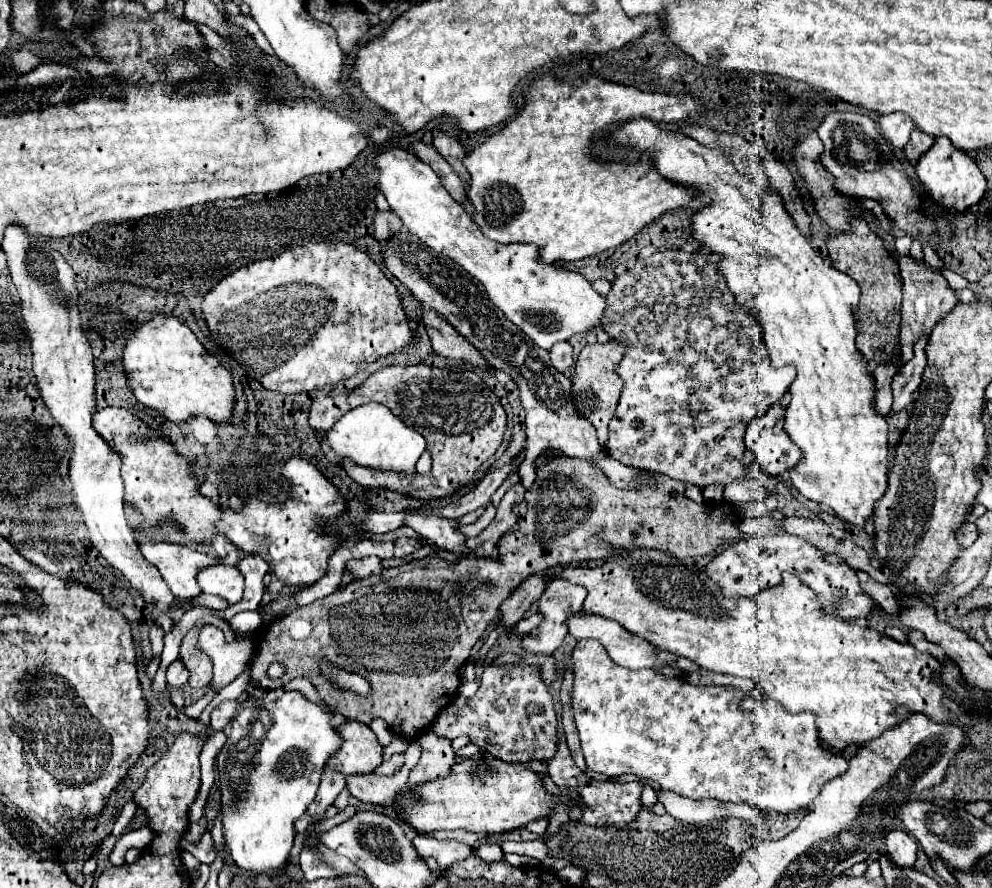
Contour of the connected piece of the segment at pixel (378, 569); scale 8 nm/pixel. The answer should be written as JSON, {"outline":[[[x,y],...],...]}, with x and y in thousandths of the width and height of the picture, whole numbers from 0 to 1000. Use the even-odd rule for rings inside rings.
{"outline":[[[370,626],[370,628],[364,628],[364,631],[352,631],[350,637],[348,637],[350,644],[356,646],[356,651],[360,653],[366,653],[366,651],[372,651],[376,646],[384,646],[388,642],[384,628],[380,626]]]}

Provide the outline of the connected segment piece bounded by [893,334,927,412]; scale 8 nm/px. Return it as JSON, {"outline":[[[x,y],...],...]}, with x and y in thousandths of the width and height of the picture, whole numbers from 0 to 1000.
{"outline":[[[932,376],[922,385],[920,390],[920,403],[906,414],[906,419],[900,423],[900,464],[910,462],[916,453],[920,453],[920,441],[928,432],[928,421],[934,412],[932,401]]]}

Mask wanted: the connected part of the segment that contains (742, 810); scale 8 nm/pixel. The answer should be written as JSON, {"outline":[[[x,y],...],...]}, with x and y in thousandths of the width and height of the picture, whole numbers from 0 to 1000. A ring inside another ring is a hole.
{"outline":[[[662,890],[662,901],[670,908],[672,917],[689,928],[711,928],[721,921],[733,921],[743,919],[755,926],[761,932],[767,932],[771,928],[771,917],[765,914],[765,910],[755,910],[753,905],[731,905],[723,901],[699,901],[691,899],[686,894],[680,894],[676,890]]]}

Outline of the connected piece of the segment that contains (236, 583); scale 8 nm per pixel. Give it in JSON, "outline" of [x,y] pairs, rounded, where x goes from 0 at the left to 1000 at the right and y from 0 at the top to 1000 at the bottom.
{"outline":[[[211,637],[201,642],[197,651],[207,669],[225,671],[231,680],[245,673],[245,649],[239,637]]]}

